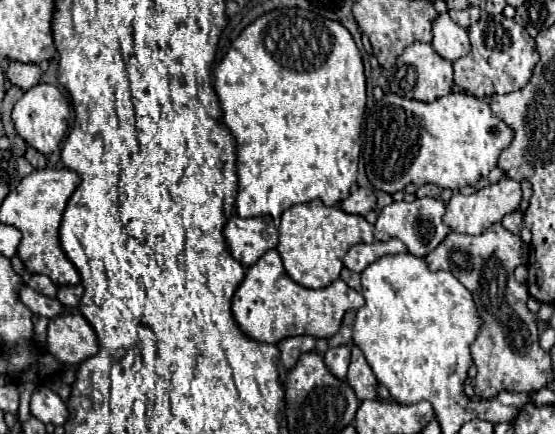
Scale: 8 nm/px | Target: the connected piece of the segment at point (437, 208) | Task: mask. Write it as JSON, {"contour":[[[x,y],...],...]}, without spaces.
{"contour":[[[423,197],[423,199],[415,199],[411,203],[407,203],[407,201],[397,203],[395,201],[379,213],[379,219],[375,223],[375,237],[379,241],[389,241],[389,239],[397,237],[405,243],[405,247],[411,255],[427,257],[449,233],[449,227],[441,221],[443,213],[445,213],[445,203],[441,199]]]}

